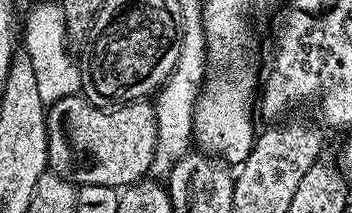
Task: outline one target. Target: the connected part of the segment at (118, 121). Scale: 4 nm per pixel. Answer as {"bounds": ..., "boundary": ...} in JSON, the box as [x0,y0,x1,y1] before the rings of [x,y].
{"bounds":[46,95,157,190],"boundary":[[[78,95],[59,99],[59,103],[48,106],[46,131],[49,134],[48,168],[60,177],[80,187],[83,185],[102,185],[120,190],[126,185],[134,185],[152,170],[157,143],[157,119],[154,102],[149,99],[128,101],[126,105],[102,107],[93,105]]]}

